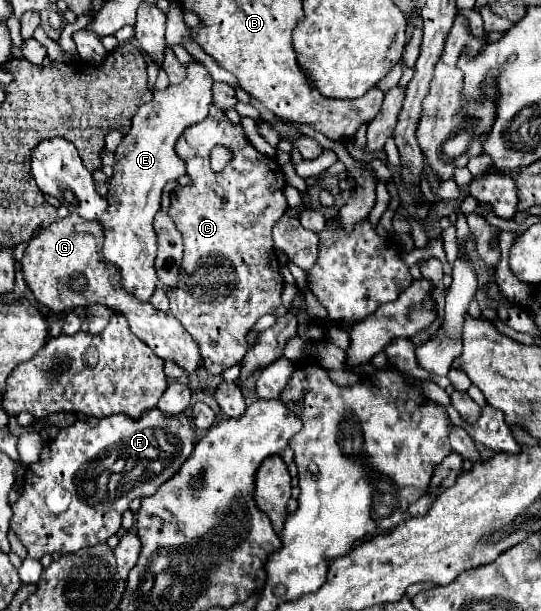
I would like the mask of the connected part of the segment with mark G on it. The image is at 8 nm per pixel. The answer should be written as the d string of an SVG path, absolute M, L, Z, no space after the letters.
M70 213L30 239L22 259L22 271L36 301L52 311L88 307L92 303L102 303L110 309L116 309L126 315L132 333L138 335L160 359L180 365L186 375L194 375L200 367L200 349L196 341L186 333L186 329L182 329L182 325L178 325L178 321L174 321L174 317L124 291L120 269L102 257L102 231L100 221L86 221Z

